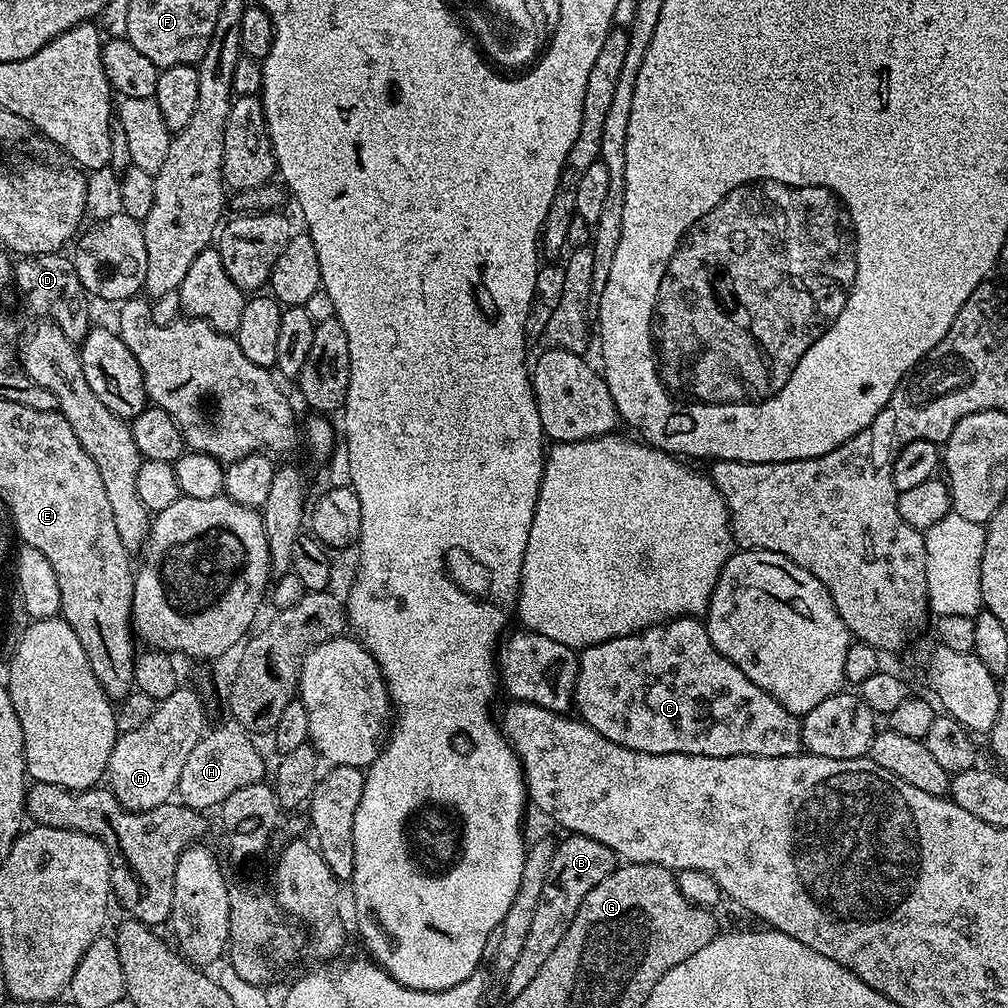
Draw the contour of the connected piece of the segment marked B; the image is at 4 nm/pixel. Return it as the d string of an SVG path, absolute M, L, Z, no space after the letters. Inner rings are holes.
M575 834L565 835L556 845L556 853L550 862L550 870L546 873L546 882L542 886L542 895L538 898L538 910L534 910L534 919L530 926L530 934L526 934L526 943L522 946L522 954L518 962L514 962L511 972L508 973L504 984L505 1001L518 998L526 986L530 986L530 978L542 970L546 958L558 947L558 942L570 930L570 922L574 922L574 914L578 914L578 906L582 906L582 898L602 882L618 867L616 853L610 851L602 842L586 836Z

